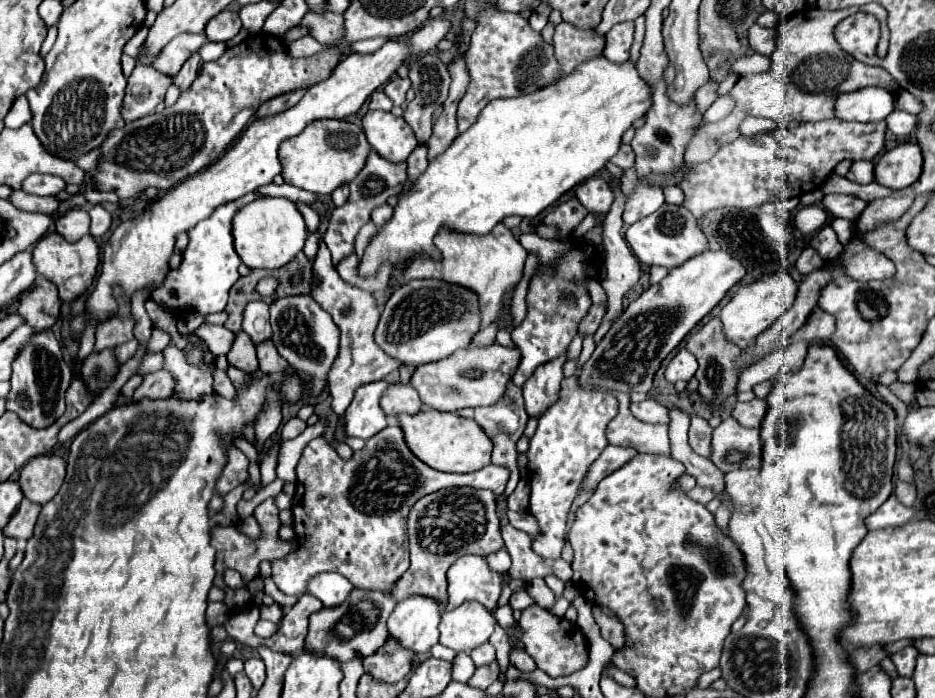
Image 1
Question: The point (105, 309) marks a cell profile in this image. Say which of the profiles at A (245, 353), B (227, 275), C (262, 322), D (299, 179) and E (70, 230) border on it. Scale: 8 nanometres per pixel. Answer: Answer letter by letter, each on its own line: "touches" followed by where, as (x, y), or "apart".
A: apart
B: touches (218, 206)
C: apart
D: touches (300, 132)
E: apart

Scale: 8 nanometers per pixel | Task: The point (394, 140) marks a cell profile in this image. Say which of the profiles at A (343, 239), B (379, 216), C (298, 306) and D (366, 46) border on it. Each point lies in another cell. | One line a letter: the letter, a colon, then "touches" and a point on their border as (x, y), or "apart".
A: touches (386, 159)
B: apart
C: apart
D: apart

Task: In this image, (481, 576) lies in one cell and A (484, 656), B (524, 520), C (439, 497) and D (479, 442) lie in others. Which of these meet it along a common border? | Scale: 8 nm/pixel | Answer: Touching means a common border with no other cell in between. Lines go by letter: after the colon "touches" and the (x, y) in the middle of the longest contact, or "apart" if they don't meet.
A: apart
B: apart
C: touches (451, 566)
D: apart

